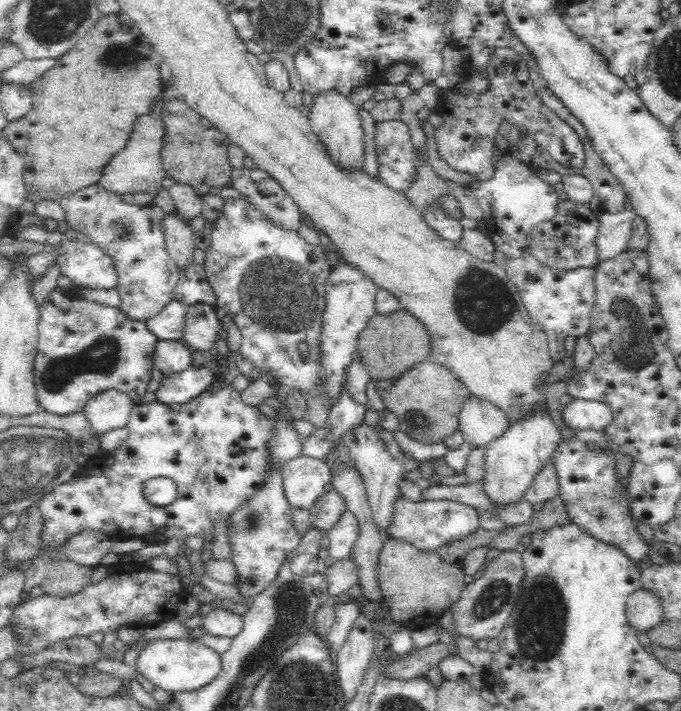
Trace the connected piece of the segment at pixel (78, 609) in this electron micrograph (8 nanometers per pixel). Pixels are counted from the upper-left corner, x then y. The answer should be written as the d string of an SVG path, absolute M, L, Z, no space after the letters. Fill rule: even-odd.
M147 564L110 565L107 571L107 578L98 584L88 584L81 592L67 598L46 594L37 598L25 596L11 620L18 625L18 631L24 633L20 645L21 654L38 652L48 644L66 638L88 637L93 633L106 635L124 626L154 628L164 620L175 619L178 604L190 596L190 592L178 582L179 578L152 570Z

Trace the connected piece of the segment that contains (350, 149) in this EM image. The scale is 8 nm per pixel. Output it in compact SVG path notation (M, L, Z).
M324 92L314 98L313 106L307 116L312 132L323 146L327 148L334 166L344 171L362 171L364 164L364 131L358 107L354 106L346 96L338 92Z

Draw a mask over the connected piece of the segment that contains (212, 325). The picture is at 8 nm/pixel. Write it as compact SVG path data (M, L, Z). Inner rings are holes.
M196 303L186 305L185 329L182 341L186 346L191 346L196 351L207 351L215 347L214 342L219 338L218 330L222 328L220 318L216 315L215 305Z

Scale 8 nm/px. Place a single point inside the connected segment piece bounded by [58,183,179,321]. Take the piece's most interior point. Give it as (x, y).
(131, 235)

